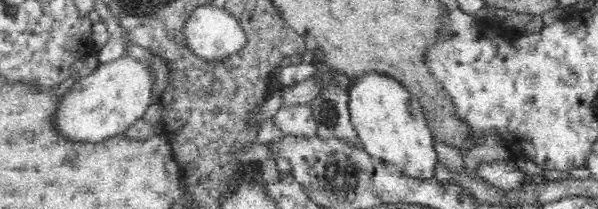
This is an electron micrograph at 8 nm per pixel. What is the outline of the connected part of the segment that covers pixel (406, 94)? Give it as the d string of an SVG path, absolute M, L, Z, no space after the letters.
M374 72L356 80L349 96L351 124L372 158L398 166L406 176L420 180L434 178L439 163L435 140L419 100L409 90L395 79Z

